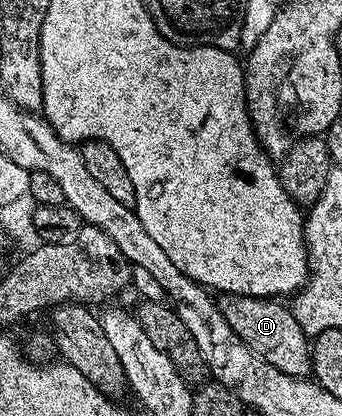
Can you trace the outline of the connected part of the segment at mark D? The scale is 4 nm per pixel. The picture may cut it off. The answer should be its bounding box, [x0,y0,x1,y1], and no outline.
[217,295,311,378]

